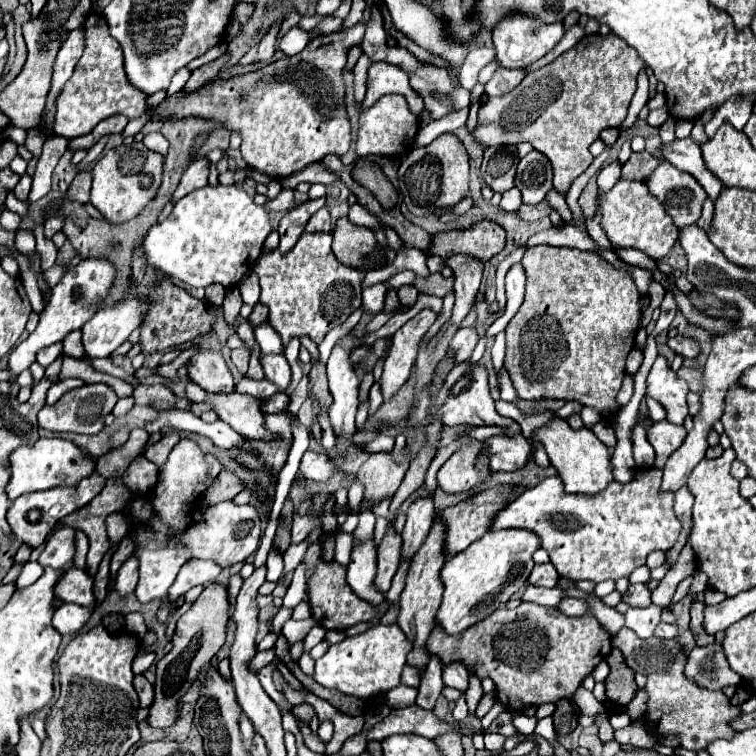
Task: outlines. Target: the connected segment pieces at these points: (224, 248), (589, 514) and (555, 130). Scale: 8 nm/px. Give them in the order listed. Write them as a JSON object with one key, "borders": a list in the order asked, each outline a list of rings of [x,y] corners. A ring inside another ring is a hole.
{"borders":[[[[207,185],[179,199],[173,213],[147,231],[141,249],[147,265],[191,287],[207,287],[211,283],[233,287],[251,271],[269,233],[269,215],[241,187]]],[[[649,467],[649,469],[637,469],[633,481],[619,483],[611,481],[607,489],[603,489],[597,495],[581,495],[581,493],[565,493],[561,477],[549,477],[535,485],[533,489],[525,489],[517,501],[513,501],[509,507],[501,509],[501,513],[495,517],[491,529],[529,529],[541,537],[541,547],[549,553],[551,563],[555,565],[557,573],[561,577],[581,581],[591,579],[595,583],[605,579],[621,579],[629,577],[633,569],[645,565],[645,559],[651,551],[661,549],[669,551],[681,531],[681,523],[673,513],[673,493],[661,489],[661,477],[663,471]]],[[[615,33],[585,35],[555,61],[527,73],[515,91],[481,105],[473,139],[483,147],[529,141],[537,151],[549,157],[555,175],[553,187],[565,195],[573,179],[593,161],[589,145],[599,139],[603,129],[617,127],[625,121],[641,67],[643,61],[637,51]],[[551,97],[557,97],[557,101],[547,101]]]]}

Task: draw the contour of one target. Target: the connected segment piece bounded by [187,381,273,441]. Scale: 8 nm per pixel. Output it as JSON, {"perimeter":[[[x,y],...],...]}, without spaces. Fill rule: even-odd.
{"perimeter":[[[187,383],[187,397],[195,403],[207,403],[217,413],[217,417],[229,423],[237,433],[249,439],[269,441],[273,435],[263,427],[263,413],[259,401],[251,395],[241,393],[207,393],[197,383]]]}

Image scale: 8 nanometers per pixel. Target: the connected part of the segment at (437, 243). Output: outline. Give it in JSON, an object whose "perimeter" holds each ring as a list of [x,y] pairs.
{"perimeter":[[[483,219],[469,229],[435,233],[431,243],[431,253],[433,255],[437,253],[443,259],[463,253],[463,255],[477,257],[481,261],[489,261],[493,255],[503,251],[505,239],[507,233],[499,223],[491,219]]]}

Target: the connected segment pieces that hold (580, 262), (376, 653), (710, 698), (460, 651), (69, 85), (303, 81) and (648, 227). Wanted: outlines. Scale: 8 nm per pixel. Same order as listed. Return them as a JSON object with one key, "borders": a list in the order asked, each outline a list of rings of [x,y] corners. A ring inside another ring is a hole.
{"borders":[[[[535,245],[525,251],[521,263],[527,273],[525,301],[505,329],[505,367],[517,395],[523,399],[553,397],[581,401],[583,405],[601,411],[607,423],[613,423],[621,411],[621,405],[617,405],[617,393],[625,375],[625,357],[635,345],[633,341],[641,319],[641,295],[631,275],[615,269],[595,253],[569,247]]],[[[379,623],[377,627],[371,627],[355,637],[345,637],[341,643],[331,645],[329,651],[315,661],[315,681],[323,687],[359,697],[369,705],[377,707],[379,693],[383,695],[401,683],[401,673],[407,665],[407,655],[411,651],[413,643],[407,639],[407,635],[397,623]]],[[[621,627],[613,635],[613,647],[617,647],[627,665],[635,671],[641,671],[647,675],[647,713],[645,713],[645,723],[647,729],[655,737],[663,737],[667,733],[677,735],[681,741],[681,747],[693,749],[693,751],[703,751],[707,745],[715,739],[731,739],[735,735],[731,721],[735,717],[741,717],[743,711],[737,705],[731,705],[729,697],[723,691],[709,691],[695,681],[691,681],[685,675],[685,665],[687,665],[687,649],[675,641],[675,639],[659,639],[651,637],[647,641],[639,639],[631,629]]],[[[521,603],[517,609],[493,611],[487,619],[465,629],[461,635],[447,635],[445,629],[435,625],[427,639],[427,651],[431,655],[439,655],[443,665],[459,659],[465,661],[467,669],[475,667],[475,673],[479,677],[489,675],[497,687],[497,701],[501,701],[507,709],[523,709],[527,705],[557,703],[563,697],[573,697],[581,681],[601,663],[601,659],[609,657],[611,635],[603,631],[593,613],[581,617],[565,617],[555,607]]],[[[89,13],[83,21],[83,33],[85,33],[85,49],[81,59],[75,65],[73,75],[65,83],[59,101],[57,101],[57,117],[53,125],[53,133],[65,137],[65,139],[75,139],[85,133],[91,133],[93,127],[115,115],[121,113],[129,119],[137,119],[145,113],[147,107],[147,95],[133,87],[129,79],[125,77],[125,67],[123,67],[123,53],[117,41],[109,35],[107,21],[103,19],[101,13]]],[[[359,21],[357,25],[349,29],[341,29],[331,35],[319,35],[313,37],[307,47],[291,57],[283,57],[279,61],[273,61],[265,65],[263,69],[235,75],[229,79],[215,79],[213,83],[203,85],[197,91],[185,93],[179,91],[171,97],[167,97],[159,107],[153,109],[151,117],[157,117],[165,111],[165,117],[171,121],[185,119],[185,117],[199,117],[199,119],[211,119],[229,129],[231,133],[241,135],[241,155],[245,163],[271,177],[271,179],[285,179],[301,169],[305,169],[311,163],[321,161],[325,155],[335,153],[343,155],[349,149],[351,143],[351,127],[345,113],[345,87],[343,87],[343,67],[347,63],[347,51],[353,45],[361,45],[365,35],[365,23]]],[[[619,179],[607,193],[597,197],[597,207],[601,209],[601,229],[615,247],[639,249],[653,261],[661,261],[679,239],[679,229],[673,225],[673,219],[667,215],[657,197],[649,193],[643,181]]]]}

